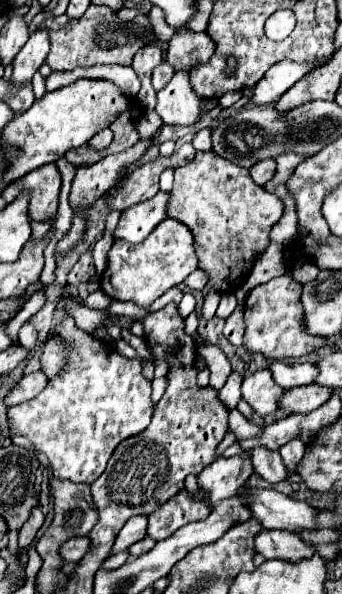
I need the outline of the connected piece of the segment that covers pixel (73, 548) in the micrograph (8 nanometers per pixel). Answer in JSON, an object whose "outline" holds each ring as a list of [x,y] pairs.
{"outline":[[[81,537],[69,539],[67,543],[61,545],[61,557],[65,561],[73,561],[73,563],[81,561],[87,551],[89,551],[89,537],[85,537],[85,539],[81,539]]]}

